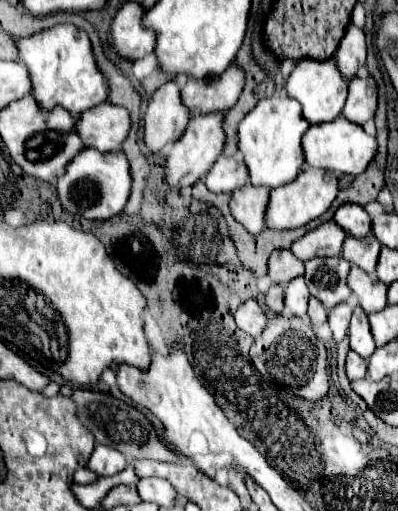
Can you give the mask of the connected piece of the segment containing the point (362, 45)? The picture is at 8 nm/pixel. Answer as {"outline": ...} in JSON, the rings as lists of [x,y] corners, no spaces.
{"outline":[[[349,26],[337,52],[335,52],[335,60],[339,70],[347,76],[353,78],[357,74],[357,70],[361,66],[365,66],[367,62],[367,40],[365,40],[365,32],[363,28],[357,26]]]}

